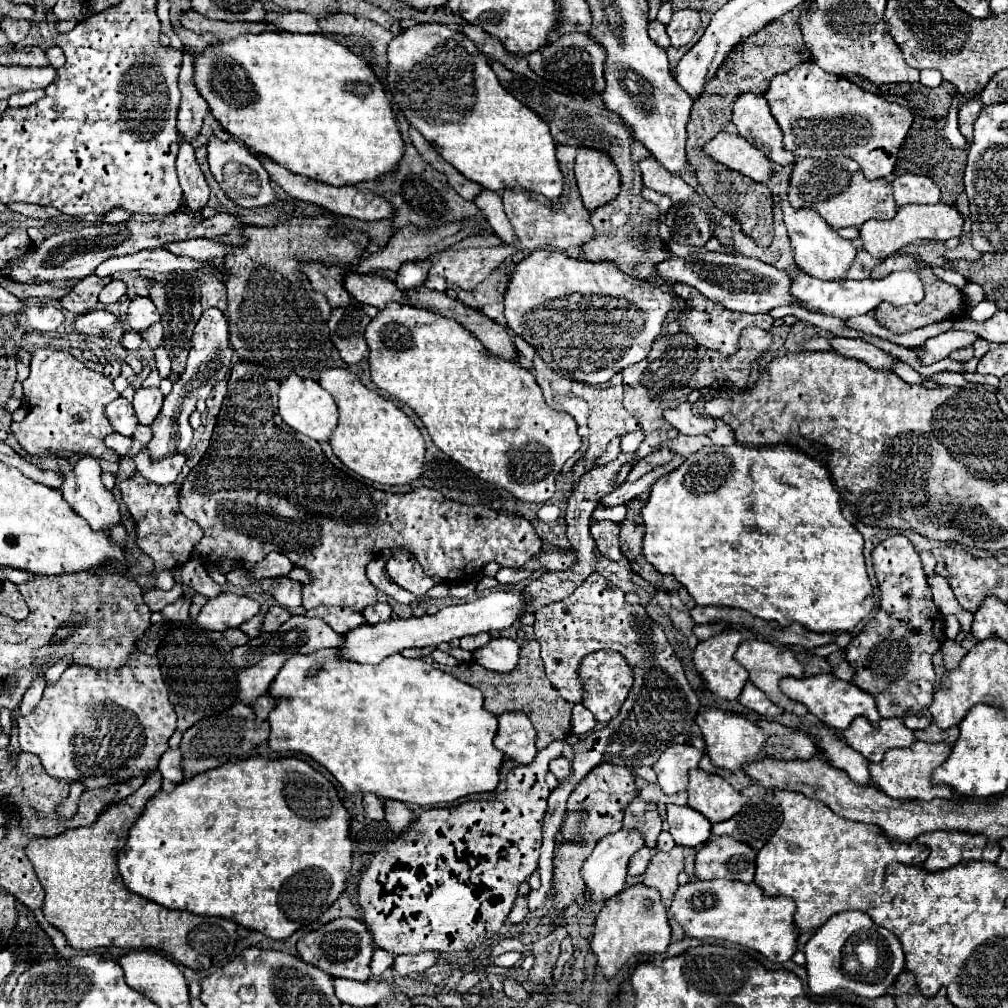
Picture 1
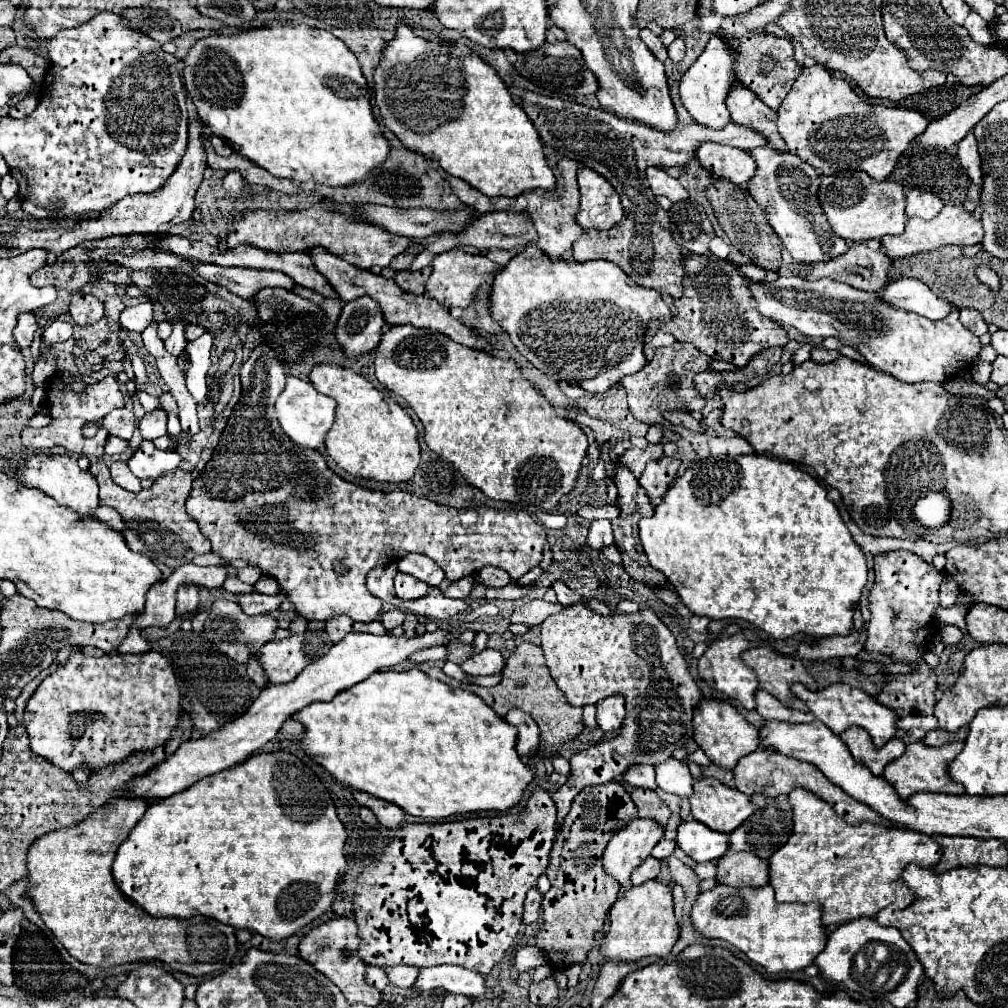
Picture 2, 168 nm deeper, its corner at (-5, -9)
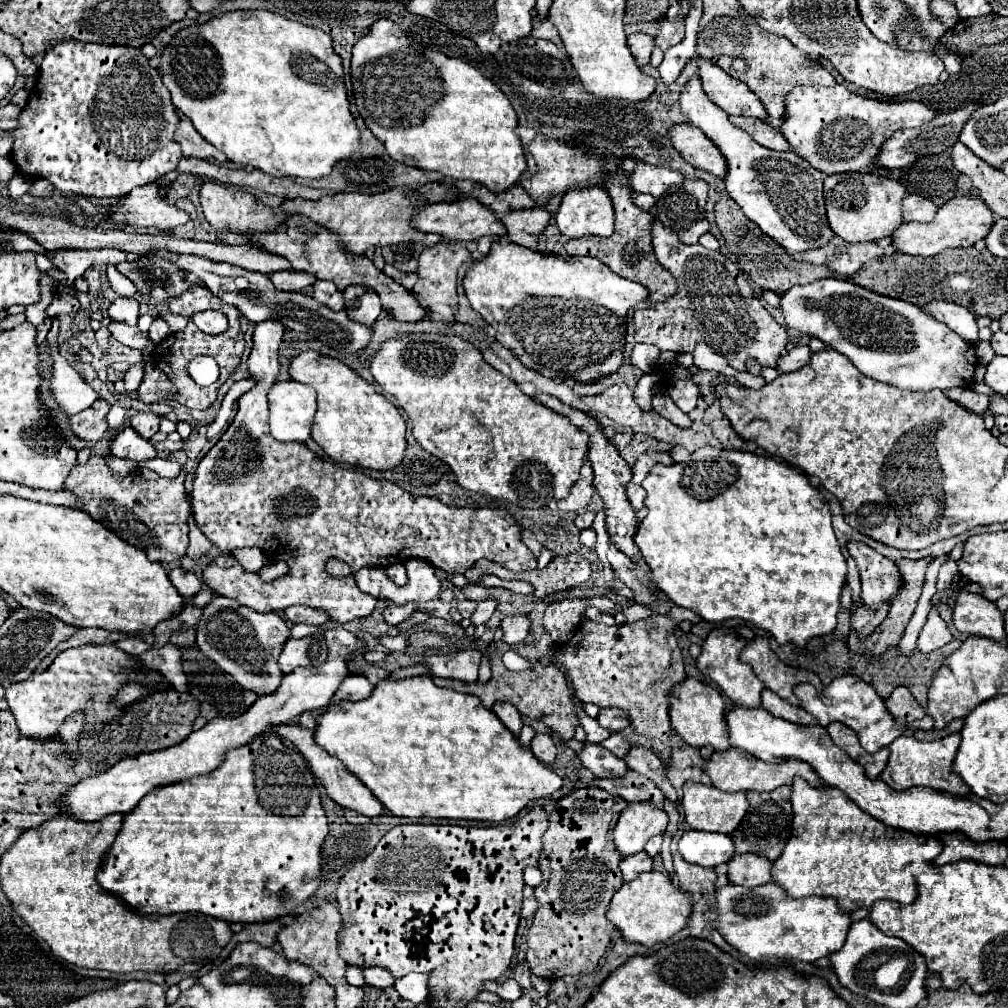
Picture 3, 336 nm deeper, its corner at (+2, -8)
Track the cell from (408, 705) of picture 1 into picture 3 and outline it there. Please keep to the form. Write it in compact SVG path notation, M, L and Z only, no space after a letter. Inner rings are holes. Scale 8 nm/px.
M429 676L379 680L369 698L331 704L315 722L315 742L339 758L395 816L501 822L513 818L529 800L549 796L563 786L563 778L535 760L531 750L521 748L519 740L479 698L439 688Z

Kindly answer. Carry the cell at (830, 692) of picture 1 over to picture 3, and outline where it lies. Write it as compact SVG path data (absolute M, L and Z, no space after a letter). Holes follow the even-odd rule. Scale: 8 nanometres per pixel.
M855 676L835 678L827 688L823 688L821 694L811 684L799 684L793 688L793 694L801 700L801 706L817 718L821 726L827 726L831 722L841 722L851 730L855 730L861 740L861 746L867 752L877 752L889 746L895 738L899 738L905 732L905 720L895 722L883 698L879 698L879 694L863 680L855 680Z

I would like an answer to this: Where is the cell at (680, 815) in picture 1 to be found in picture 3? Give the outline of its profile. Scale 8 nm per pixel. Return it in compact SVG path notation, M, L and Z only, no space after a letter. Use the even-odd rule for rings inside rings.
M685 830L679 840L679 854L691 864L715 868L727 862L735 854L735 848L727 834Z

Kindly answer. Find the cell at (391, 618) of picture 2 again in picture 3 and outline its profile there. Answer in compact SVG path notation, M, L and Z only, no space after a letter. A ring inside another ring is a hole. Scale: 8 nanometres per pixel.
M391 604L391 606L385 608L383 616L385 616L385 622L387 622L387 624L397 626L397 624L401 624L405 618L409 618L415 610L417 610L417 608L411 608L411 604L405 604L405 606L395 606L395 604Z

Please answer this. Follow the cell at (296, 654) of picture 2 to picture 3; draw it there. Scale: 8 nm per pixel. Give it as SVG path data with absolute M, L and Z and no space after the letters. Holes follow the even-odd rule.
M321 632L305 636L301 640L289 638L283 644L283 650L279 656L279 668L283 670L283 674L289 674L297 666L323 664L325 658L327 658L327 644Z

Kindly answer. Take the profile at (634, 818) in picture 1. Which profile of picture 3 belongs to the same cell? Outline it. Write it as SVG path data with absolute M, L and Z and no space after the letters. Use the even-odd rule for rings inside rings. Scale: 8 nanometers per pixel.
M629 770L629 776L623 776L619 780L597 780L597 786L625 798L629 804L633 802L651 802L657 808L665 806L665 796L661 794L661 790L645 776Z

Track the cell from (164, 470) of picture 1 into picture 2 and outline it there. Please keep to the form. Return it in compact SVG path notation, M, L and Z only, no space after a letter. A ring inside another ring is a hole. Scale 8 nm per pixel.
M142 441L140 447L134 451L134 455L128 459L130 471L138 479L158 479L160 475L166 475L170 471L178 469L178 463L182 457L176 451L160 451L154 447L152 441Z

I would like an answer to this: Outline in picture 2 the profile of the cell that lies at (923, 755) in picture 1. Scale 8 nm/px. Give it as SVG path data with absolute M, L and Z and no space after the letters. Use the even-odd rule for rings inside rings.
M922 741L918 743L910 743L906 745L906 751L900 759L892 761L886 765L884 769L884 779L888 783L894 785L894 789L898 791L898 795L902 799L908 799L910 795L918 793L918 791L930 791L930 793L954 793L954 795L962 795L964 789L962 785L954 783L948 775L948 765L956 759L956 755L962 751L964 743L956 741L956 743L948 743L944 747L926 747Z

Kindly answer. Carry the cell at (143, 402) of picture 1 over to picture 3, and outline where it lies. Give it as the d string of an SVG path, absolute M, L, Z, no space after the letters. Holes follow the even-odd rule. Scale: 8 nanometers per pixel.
M139 412L131 418L131 428L135 428L143 438L151 438L159 430L159 416L151 412Z

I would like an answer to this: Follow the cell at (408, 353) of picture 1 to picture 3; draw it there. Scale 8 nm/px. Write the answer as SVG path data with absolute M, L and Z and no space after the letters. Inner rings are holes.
M443 334L431 340L411 340L411 336L385 340L371 360L371 374L407 412L415 440L429 454L449 464L465 490L509 500L521 508L543 508L549 500L565 498L579 478L589 436L575 428L565 416L525 396L521 388L509 376L495 370L469 340Z

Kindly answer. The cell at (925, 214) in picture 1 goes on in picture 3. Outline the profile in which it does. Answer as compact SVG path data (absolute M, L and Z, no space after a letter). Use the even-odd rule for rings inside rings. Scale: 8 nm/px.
M963 196L963 198L953 198L945 206L941 206L935 214L935 218L927 224L921 222L907 222L901 224L893 232L893 246L895 250L903 254L917 254L917 256L935 256L947 248L969 248L977 240L985 238L991 224L995 222L993 212L985 206L983 200L977 196Z

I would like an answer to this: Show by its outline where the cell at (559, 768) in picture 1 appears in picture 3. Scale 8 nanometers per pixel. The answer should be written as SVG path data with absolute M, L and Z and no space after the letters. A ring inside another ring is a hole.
M535 734L533 742L531 742L531 752L533 752L535 758L541 760L543 764L553 764L553 762L555 762L557 748L555 748L553 738L551 738L549 734Z

